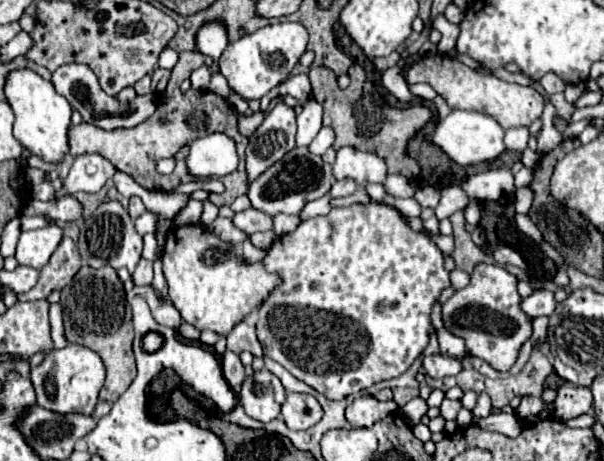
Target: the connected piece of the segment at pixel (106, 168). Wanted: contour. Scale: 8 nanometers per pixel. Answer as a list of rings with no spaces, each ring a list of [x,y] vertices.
[[[82,154],[74,160],[74,166],[70,168],[70,174],[62,182],[62,188],[56,190],[56,194],[50,198],[50,202],[60,200],[62,196],[74,194],[78,190],[82,192],[98,192],[108,178],[112,178],[116,168],[112,162],[102,158],[100,154]]]

